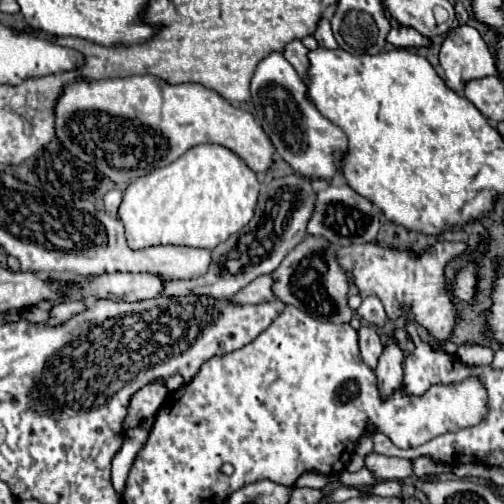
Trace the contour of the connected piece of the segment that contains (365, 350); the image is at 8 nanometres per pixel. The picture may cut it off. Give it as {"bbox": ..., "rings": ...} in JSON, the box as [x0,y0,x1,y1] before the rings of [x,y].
{"bbox":[358,326,384,370],"rings":[[[362,326],[358,330],[358,338],[360,338],[362,360],[366,362],[366,366],[370,366],[372,370],[376,370],[376,362],[378,362],[382,350],[384,350],[384,344],[380,340],[380,334],[372,326]]]}

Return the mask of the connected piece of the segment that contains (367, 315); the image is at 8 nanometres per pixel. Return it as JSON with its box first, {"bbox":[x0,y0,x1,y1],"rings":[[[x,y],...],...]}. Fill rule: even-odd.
{"bbox":[356,296,386,328],"rings":[[[376,296],[364,298],[362,304],[358,306],[356,314],[358,314],[360,318],[364,318],[364,320],[366,320],[368,324],[372,324],[372,326],[382,328],[382,326],[386,324],[386,312],[384,312],[384,306],[382,306],[382,302],[380,302]]]}

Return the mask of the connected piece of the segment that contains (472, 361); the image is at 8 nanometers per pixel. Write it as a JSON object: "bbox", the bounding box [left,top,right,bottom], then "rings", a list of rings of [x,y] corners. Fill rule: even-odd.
{"bbox":[458,344,492,366],"rings":[[[462,344],[458,348],[458,358],[466,364],[466,366],[486,366],[492,362],[492,350],[484,348],[484,346],[476,346],[476,344]]]}

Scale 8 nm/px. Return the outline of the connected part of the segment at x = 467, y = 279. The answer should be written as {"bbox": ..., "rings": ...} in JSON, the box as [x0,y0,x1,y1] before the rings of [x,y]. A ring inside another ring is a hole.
{"bbox":[454,256,476,302],"rings":[[[472,256],[468,258],[468,266],[462,268],[456,278],[454,278],[454,294],[458,300],[464,302],[474,302],[474,292],[476,292],[476,274],[474,274],[474,260]]]}

